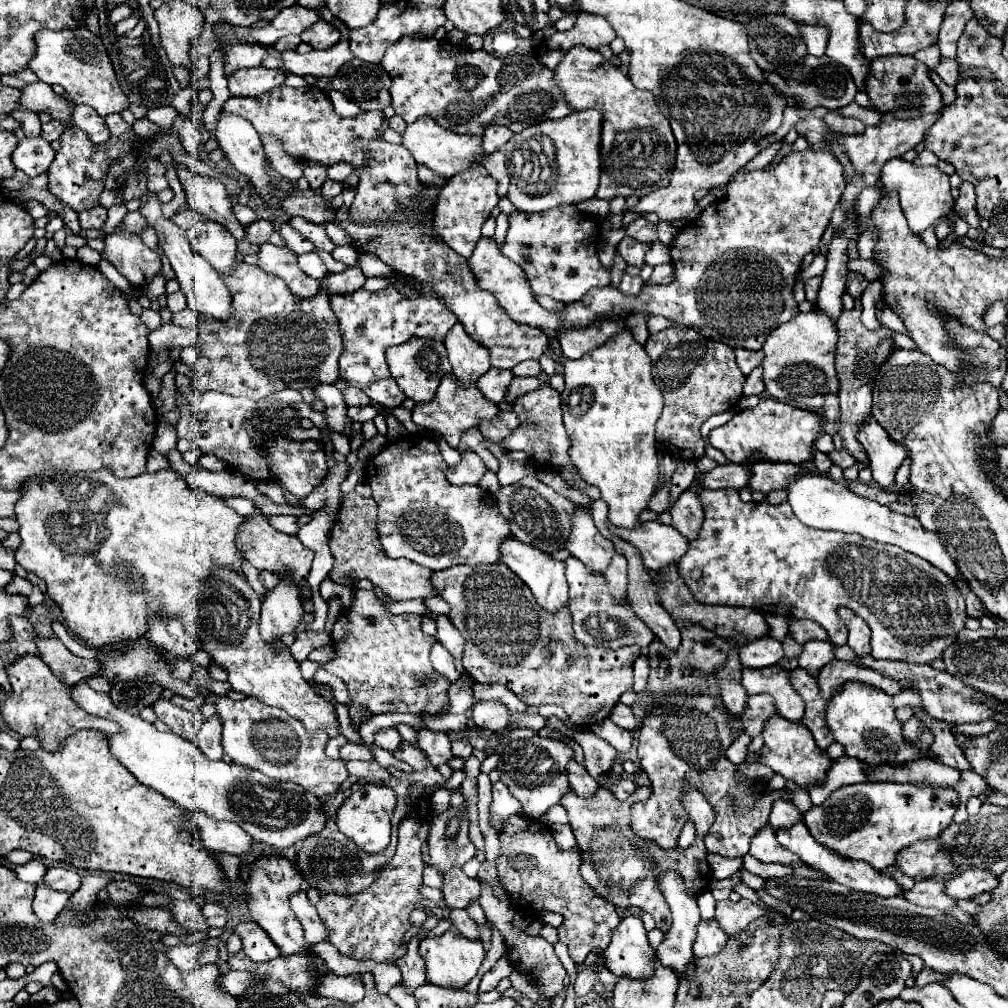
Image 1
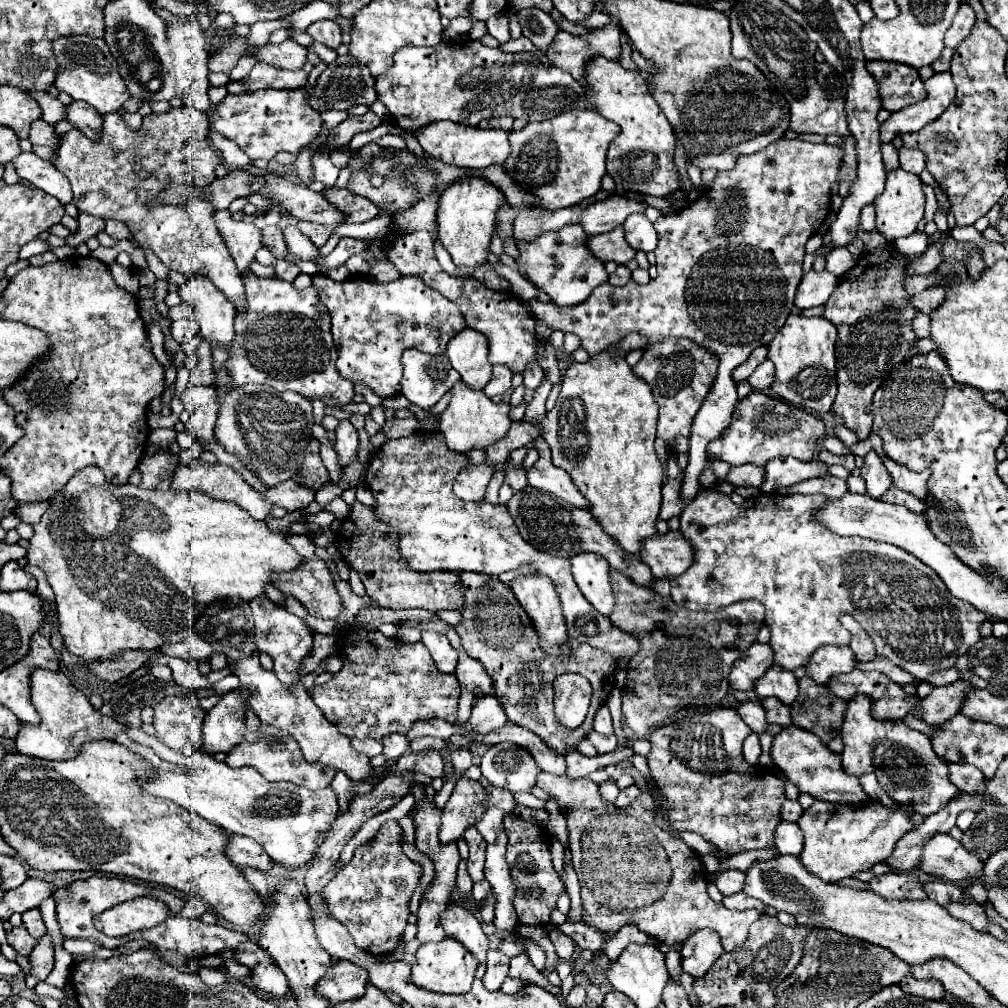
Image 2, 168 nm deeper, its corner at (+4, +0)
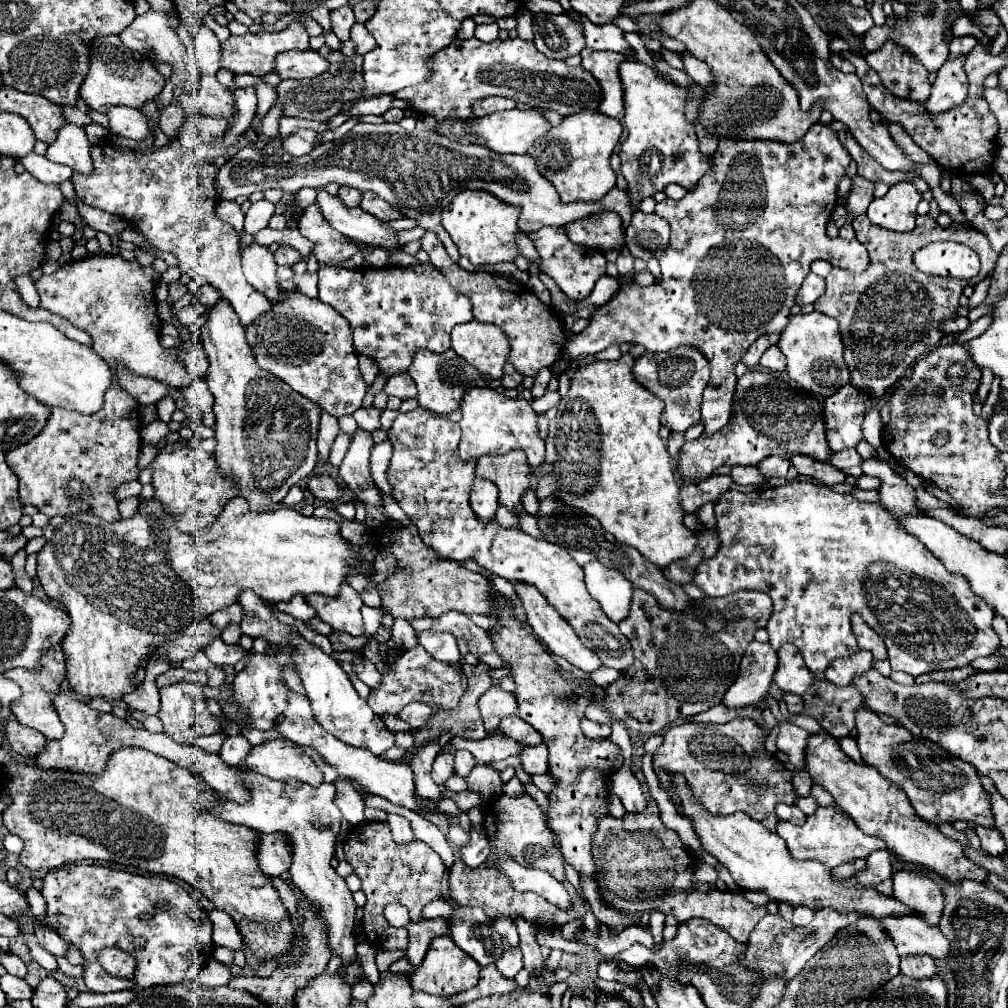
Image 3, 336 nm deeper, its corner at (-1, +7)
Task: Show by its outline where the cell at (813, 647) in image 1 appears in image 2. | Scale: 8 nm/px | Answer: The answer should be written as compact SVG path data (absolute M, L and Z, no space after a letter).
M824 646L812 654L812 660L806 668L808 676L816 680L816 684L826 686L838 674L852 672L856 668L856 656L848 646Z

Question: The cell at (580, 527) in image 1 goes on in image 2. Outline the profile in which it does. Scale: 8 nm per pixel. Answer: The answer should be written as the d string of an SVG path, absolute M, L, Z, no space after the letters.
M578 554L570 558L574 580L584 598L602 614L610 616L614 610L614 592L610 584L608 562L596 554Z

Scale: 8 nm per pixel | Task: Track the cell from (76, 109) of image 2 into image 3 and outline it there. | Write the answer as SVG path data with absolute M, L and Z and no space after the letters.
M105 107L103 111L109 119L109 133L129 137L135 141L143 141L151 129L147 125L145 115L133 107Z

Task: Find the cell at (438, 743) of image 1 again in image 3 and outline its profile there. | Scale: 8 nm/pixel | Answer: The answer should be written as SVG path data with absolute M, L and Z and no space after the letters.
M439 753L435 763L433 763L433 771L431 777L435 783L445 783L447 777L453 773L453 755L451 753Z

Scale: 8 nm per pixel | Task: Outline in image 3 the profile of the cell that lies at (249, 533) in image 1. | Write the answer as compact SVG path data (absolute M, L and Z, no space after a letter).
M347 583L341 585L341 597L325 597L321 593L313 593L305 597L305 601L335 631L349 635L363 635L363 621L361 621L363 601L359 593L351 589Z

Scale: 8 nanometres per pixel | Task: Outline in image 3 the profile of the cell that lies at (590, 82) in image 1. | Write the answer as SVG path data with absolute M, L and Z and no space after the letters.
M627 59L619 65L619 79L623 85L623 103L625 103L625 117L623 127L625 135L621 145L625 145L625 153L619 153L621 157L621 173L629 183L629 195L645 199L655 195L657 191L663 191L665 185L677 183L685 189L693 189L697 181L711 169L711 159L705 159L699 153L699 141L693 131L693 127L685 121L685 97L687 91L683 87L677 87L673 81L667 81L659 73L655 73L649 65Z

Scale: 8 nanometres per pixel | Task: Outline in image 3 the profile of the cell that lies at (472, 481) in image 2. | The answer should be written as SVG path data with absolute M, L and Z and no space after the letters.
M475 477L469 503L479 519L483 519L483 521L493 519L495 509L499 505L497 503L497 485L489 485L489 481L481 481L479 477Z

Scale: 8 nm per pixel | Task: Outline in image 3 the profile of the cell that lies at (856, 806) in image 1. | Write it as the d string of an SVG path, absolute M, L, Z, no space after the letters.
M819 807L813 815L807 817L803 827L795 827L791 823L779 821L777 835L785 839L793 857L817 859L817 861L823 861L831 869L853 859L867 859L869 853L877 849L885 849L885 841L881 841L879 837L865 835L855 823L851 823L849 815L843 813L839 807Z

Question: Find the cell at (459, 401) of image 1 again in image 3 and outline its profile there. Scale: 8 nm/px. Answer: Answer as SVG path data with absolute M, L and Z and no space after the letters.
M471 387L465 393L461 403L463 419L461 425L461 441L459 441L459 455L461 459L479 459L481 455L493 453L501 455L511 449L523 449L527 453L529 465L539 467L545 463L545 443L537 435L537 413L531 409L531 401L525 399L511 399L503 393L497 393L491 387Z

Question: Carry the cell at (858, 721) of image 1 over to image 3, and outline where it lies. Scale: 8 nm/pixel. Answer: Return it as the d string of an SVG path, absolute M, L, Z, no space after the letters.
M861 707L855 713L857 721L857 745L865 765L879 769L879 773L895 781L905 789L917 815L929 823L953 823L953 821L975 821L983 827L993 827L991 799L983 791L977 769L949 753L931 741L913 737L901 725L887 725L877 713Z

